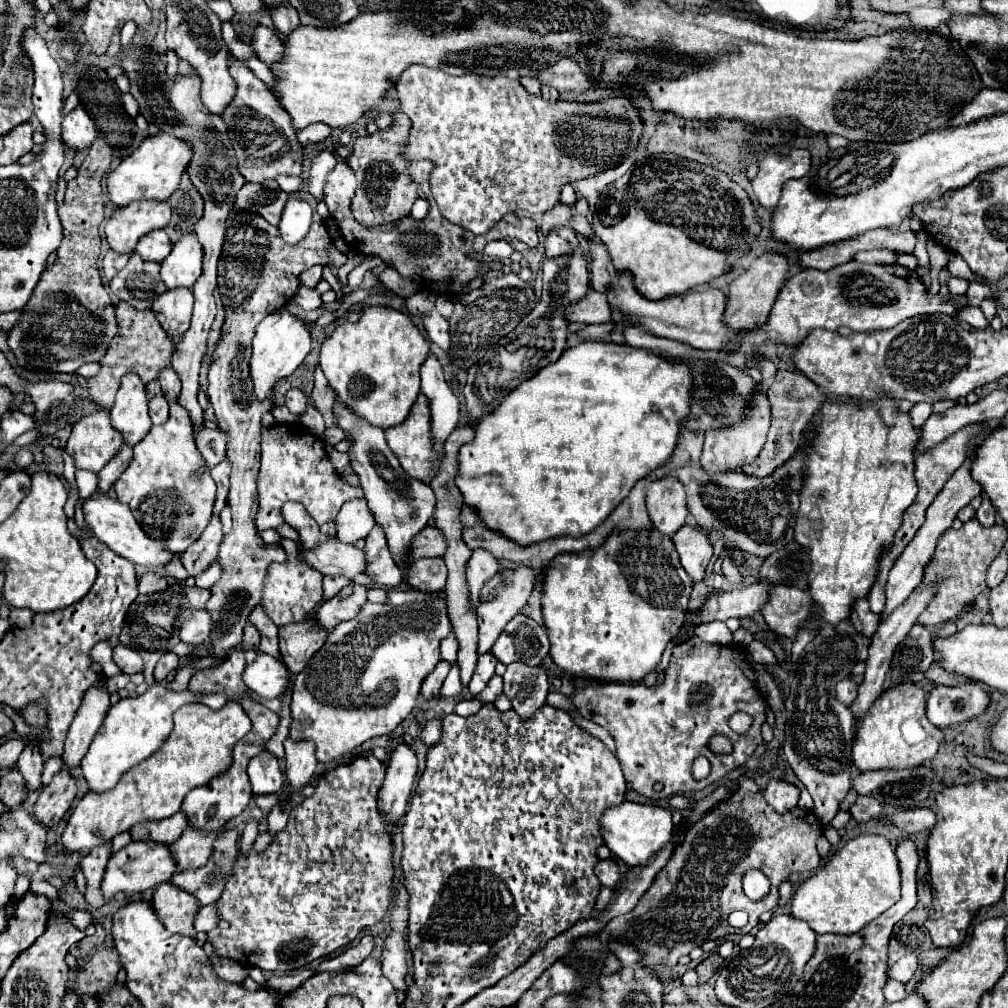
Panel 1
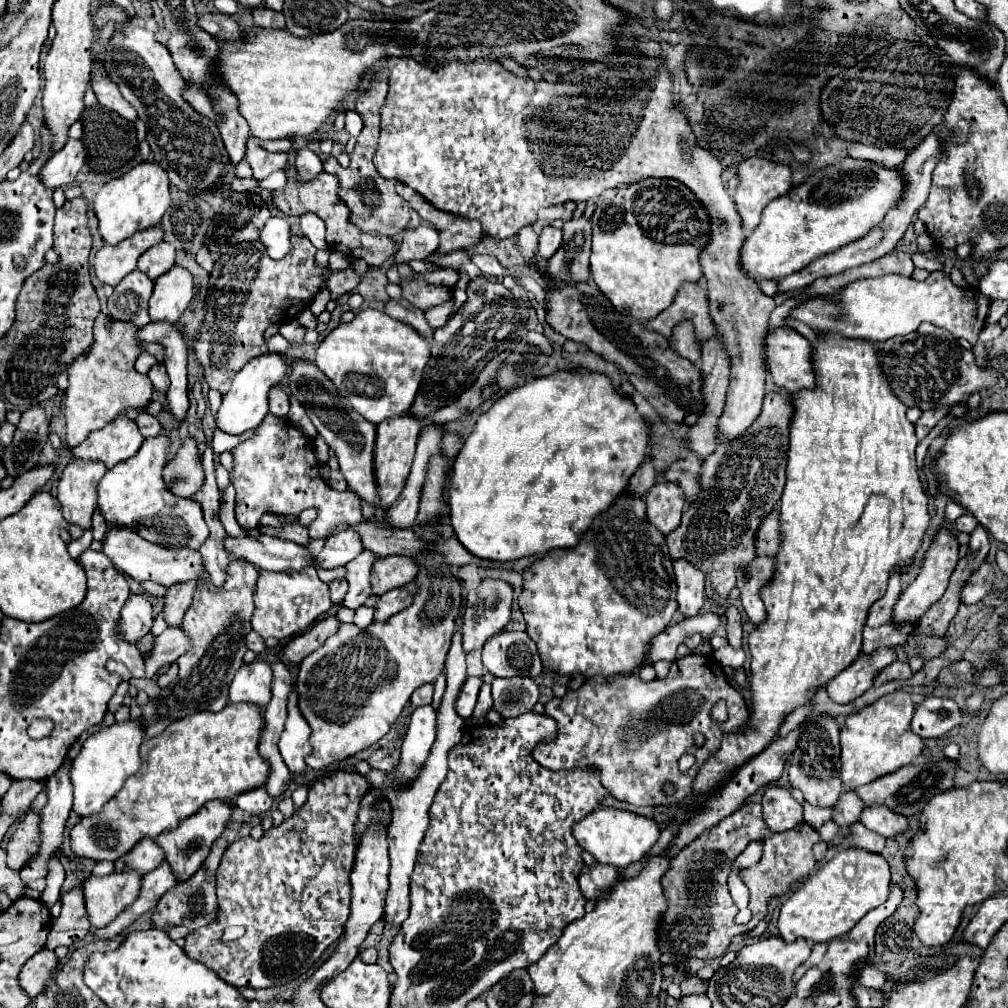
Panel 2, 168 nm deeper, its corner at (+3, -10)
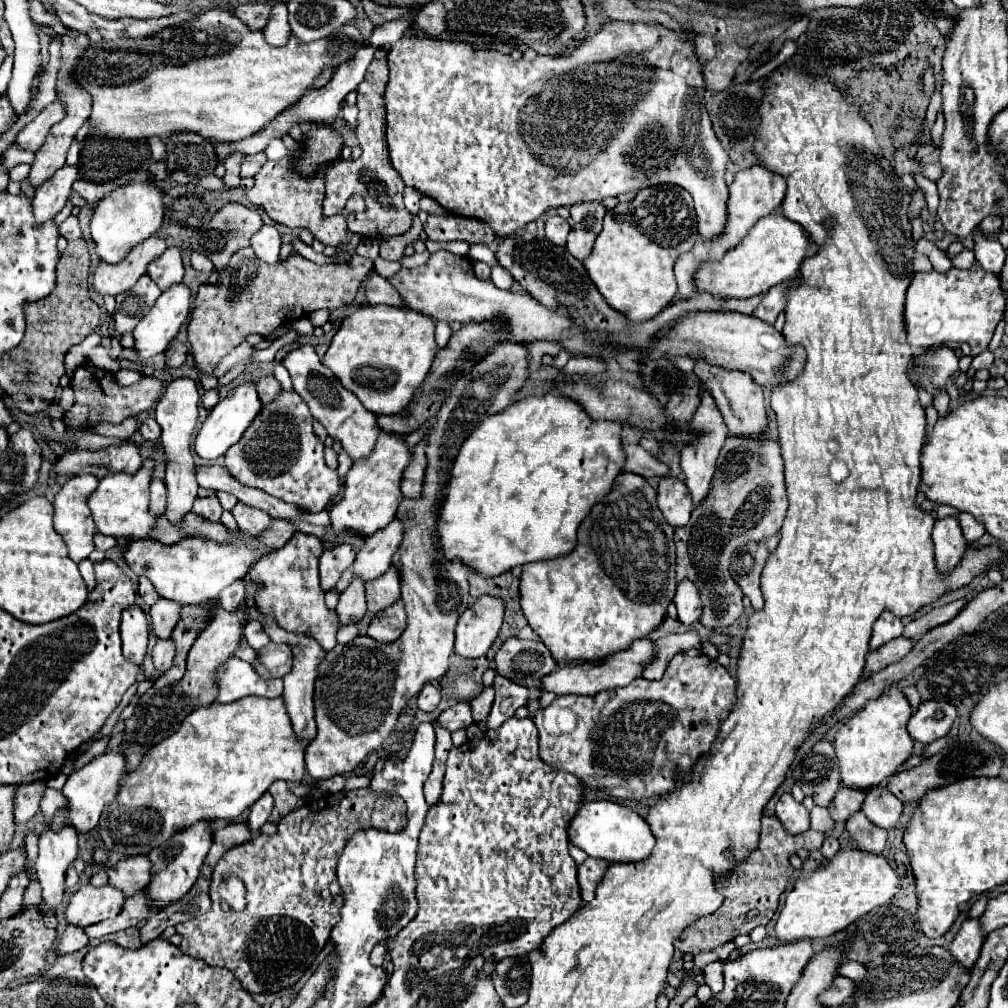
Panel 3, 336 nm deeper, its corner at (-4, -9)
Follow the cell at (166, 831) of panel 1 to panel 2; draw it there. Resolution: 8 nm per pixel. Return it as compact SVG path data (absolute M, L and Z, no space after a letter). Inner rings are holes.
M149 837L141 839L127 855L123 855L121 859L115 861L115 867L117 871L123 871L123 869L137 869L137 871L153 871L155 867L159 867L159 863L165 861L165 853L163 849Z

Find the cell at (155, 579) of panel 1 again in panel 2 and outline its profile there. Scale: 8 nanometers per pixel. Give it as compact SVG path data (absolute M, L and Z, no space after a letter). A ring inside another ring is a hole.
M133 593L121 613L121 635L129 643L141 639L145 633L151 631L153 625L153 605L149 603L147 595Z

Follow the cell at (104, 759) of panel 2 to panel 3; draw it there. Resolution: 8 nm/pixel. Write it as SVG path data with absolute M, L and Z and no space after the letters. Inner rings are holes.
M112 750L112 752L104 752L102 756L94 758L78 772L72 772L62 788L62 794L68 800L68 804L64 810L58 810L58 814L52 818L52 830L58 832L64 826L72 826L78 834L86 834L86 832L94 830L102 808L112 804L118 794L118 782L124 774L124 764L126 762L124 762L120 750Z

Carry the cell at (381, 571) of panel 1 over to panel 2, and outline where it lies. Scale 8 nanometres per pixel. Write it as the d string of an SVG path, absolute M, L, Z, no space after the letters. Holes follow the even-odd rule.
M365 549L361 555L357 555L351 563L347 563L347 583L349 591L347 597L343 599L343 605L357 609L361 607L369 597L373 597L373 587L371 587L371 571L377 561L377 555L369 549Z

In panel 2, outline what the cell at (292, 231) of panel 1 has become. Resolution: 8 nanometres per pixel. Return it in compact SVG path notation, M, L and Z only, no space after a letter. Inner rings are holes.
M271 217L263 231L261 241L271 259L283 259L291 251L291 227L283 217Z

